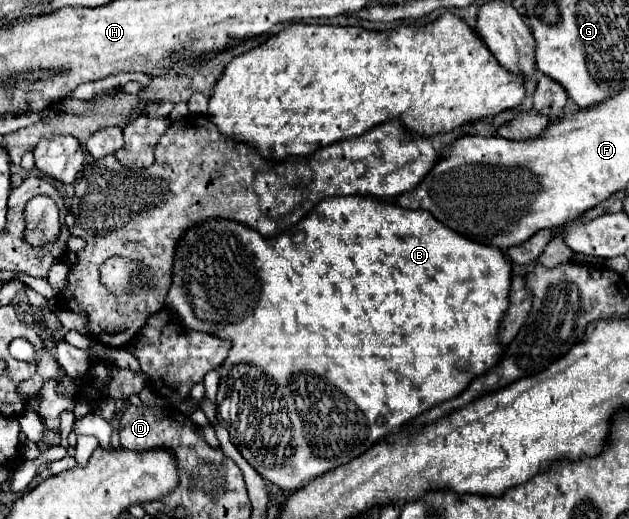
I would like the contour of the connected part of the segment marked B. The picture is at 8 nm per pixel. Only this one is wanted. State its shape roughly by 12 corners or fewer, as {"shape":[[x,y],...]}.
{"shape":[[394,202],[176,244],[294,492],[502,354],[510,262]]}

